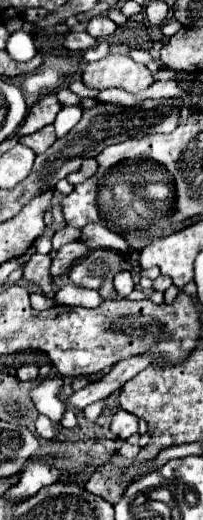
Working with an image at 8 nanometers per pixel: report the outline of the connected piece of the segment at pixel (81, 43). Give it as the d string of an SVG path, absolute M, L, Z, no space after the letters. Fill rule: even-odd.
M71 32L65 36L65 48L71 52L79 52L95 46L97 46L97 40L87 32Z

